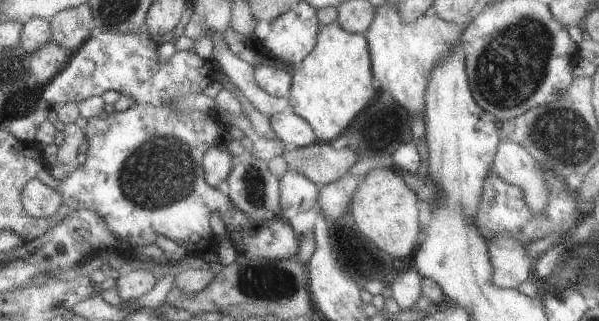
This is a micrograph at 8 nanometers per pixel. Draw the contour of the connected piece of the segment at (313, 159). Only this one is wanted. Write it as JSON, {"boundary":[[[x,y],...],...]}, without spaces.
{"boundary":[[[317,141],[283,152],[282,156],[291,171],[301,172],[321,187],[348,174],[352,166],[361,159],[353,148],[335,150],[330,143]]]}

